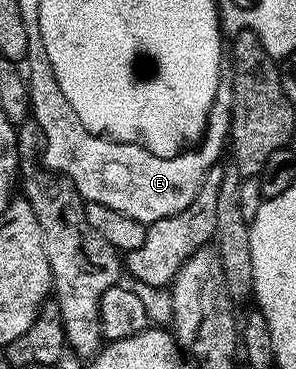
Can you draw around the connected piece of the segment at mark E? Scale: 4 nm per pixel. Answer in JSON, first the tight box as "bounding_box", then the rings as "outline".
{"bounding_box":[27,48,221,224],"outline":[[[38,48],[27,56],[28,66],[31,114],[45,137],[44,161],[70,178],[86,202],[115,208],[115,212],[146,224],[175,216],[193,203],[207,172],[219,162],[218,158],[201,158],[201,150],[205,150],[205,142],[209,142],[209,126],[213,126],[213,108],[221,91],[221,81],[214,87],[197,134],[185,139],[177,150],[161,154],[139,138],[119,138],[89,127],[61,86],[60,75],[45,49]]]}

